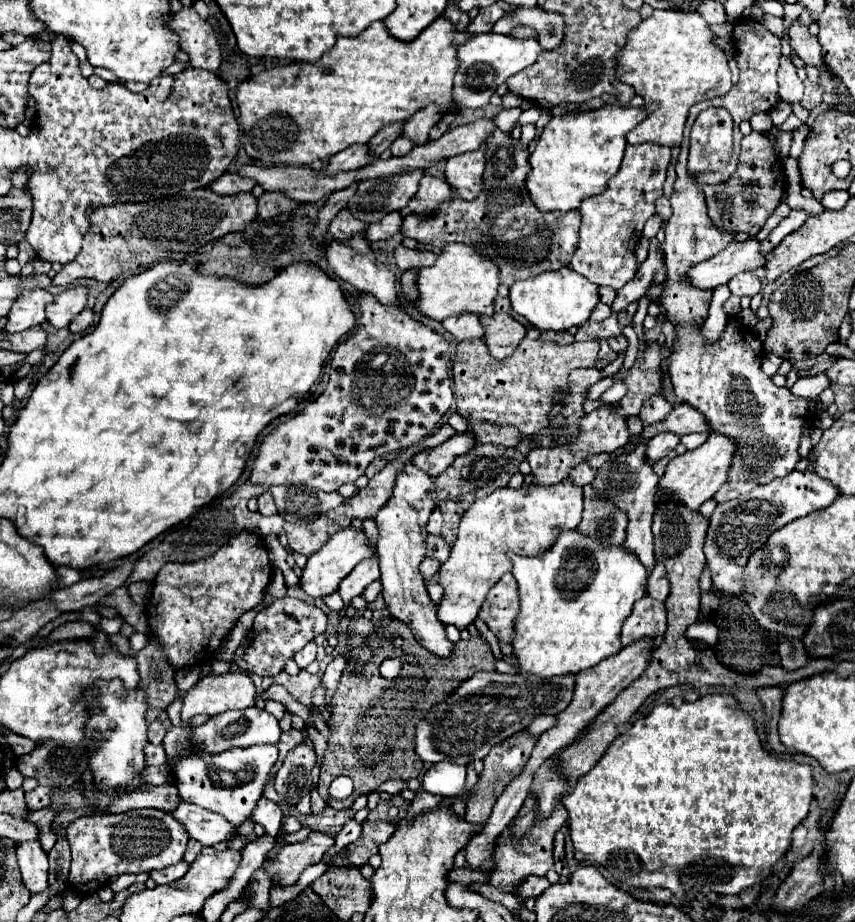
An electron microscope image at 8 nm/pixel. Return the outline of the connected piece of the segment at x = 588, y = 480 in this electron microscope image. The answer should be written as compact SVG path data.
M578 464L578 466L572 468L572 472L570 472L570 480L572 480L576 486L592 484L594 476L596 476L596 470L590 468L588 464Z

